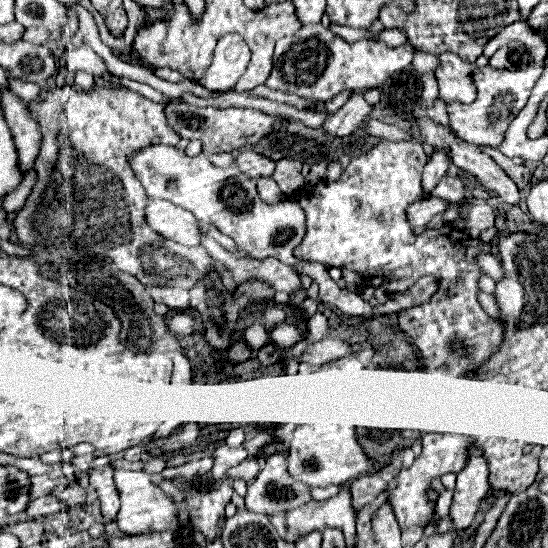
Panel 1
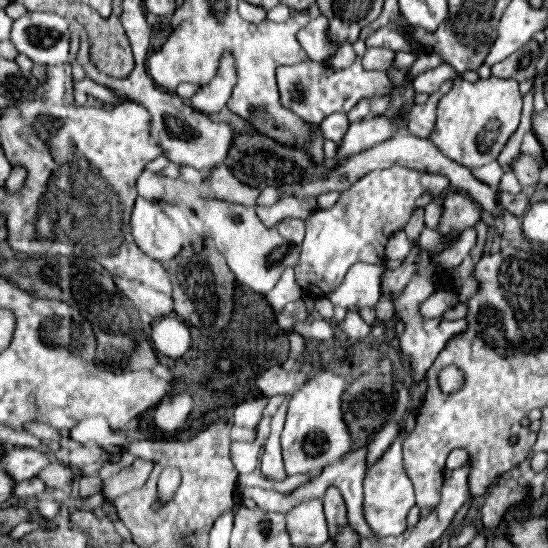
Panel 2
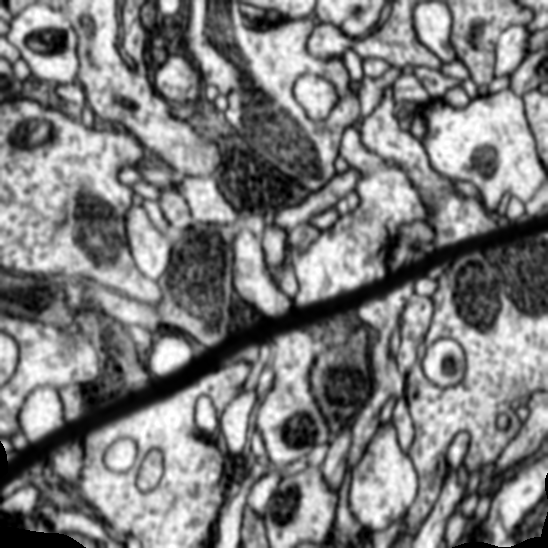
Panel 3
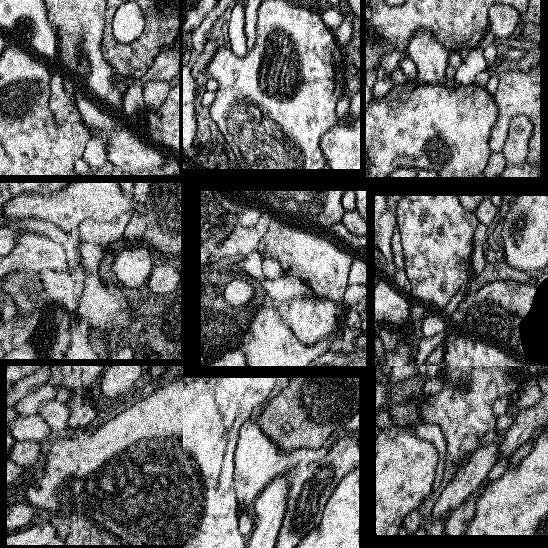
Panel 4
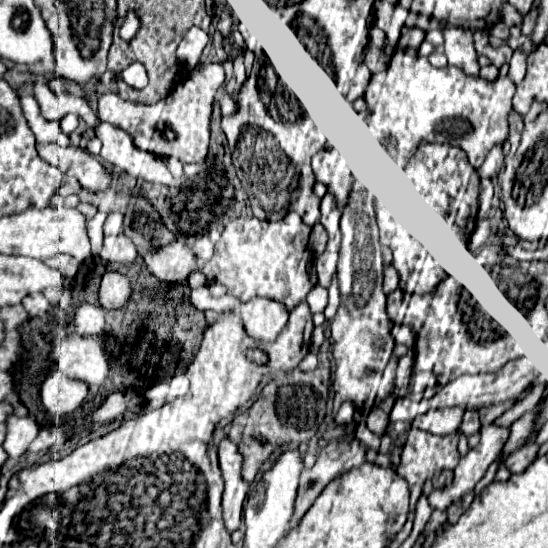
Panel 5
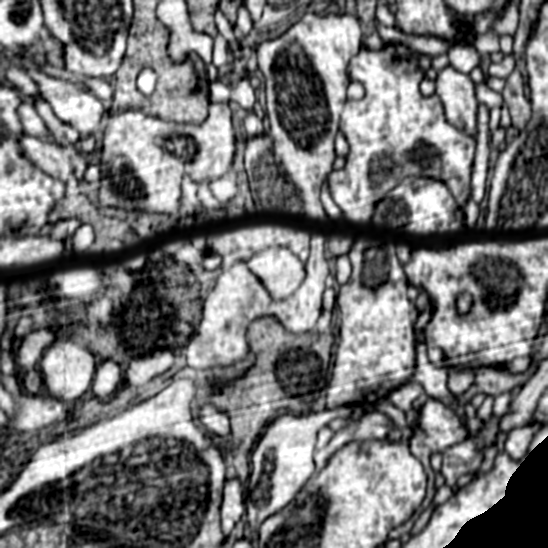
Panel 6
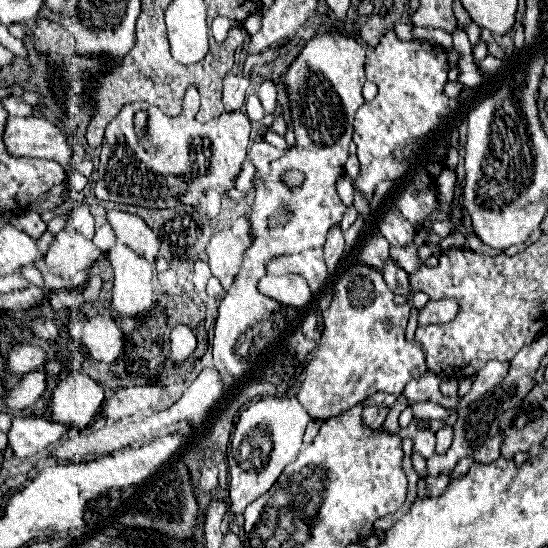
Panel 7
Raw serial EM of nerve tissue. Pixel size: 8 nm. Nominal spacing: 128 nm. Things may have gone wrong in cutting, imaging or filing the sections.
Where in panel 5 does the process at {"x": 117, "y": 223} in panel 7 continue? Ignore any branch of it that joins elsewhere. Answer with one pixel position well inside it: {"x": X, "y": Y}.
{"x": 177, "y": 262}

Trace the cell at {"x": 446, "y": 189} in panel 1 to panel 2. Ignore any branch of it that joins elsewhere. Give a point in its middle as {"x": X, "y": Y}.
{"x": 434, "y": 212}

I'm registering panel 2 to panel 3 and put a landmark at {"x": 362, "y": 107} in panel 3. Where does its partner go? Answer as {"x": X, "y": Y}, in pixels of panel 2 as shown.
{"x": 357, "y": 96}

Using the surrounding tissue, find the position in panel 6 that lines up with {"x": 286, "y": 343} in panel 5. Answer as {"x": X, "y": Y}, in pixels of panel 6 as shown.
{"x": 299, "y": 312}

